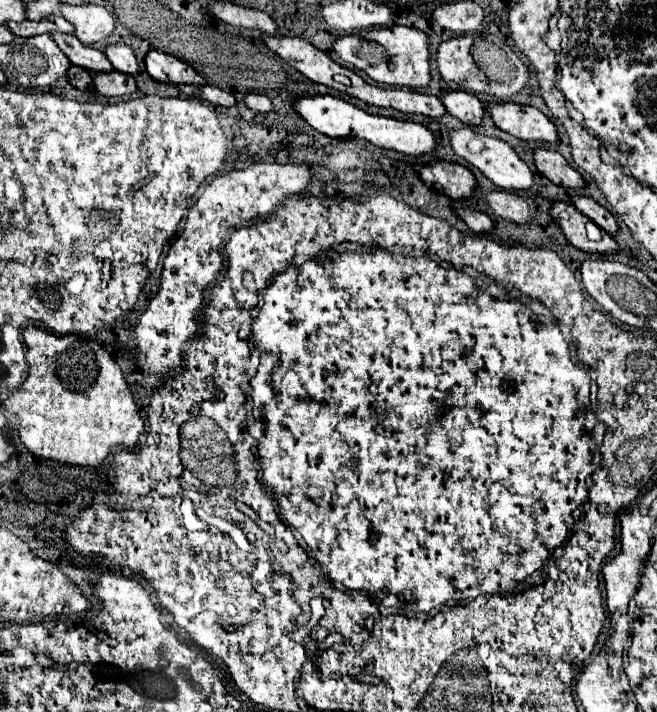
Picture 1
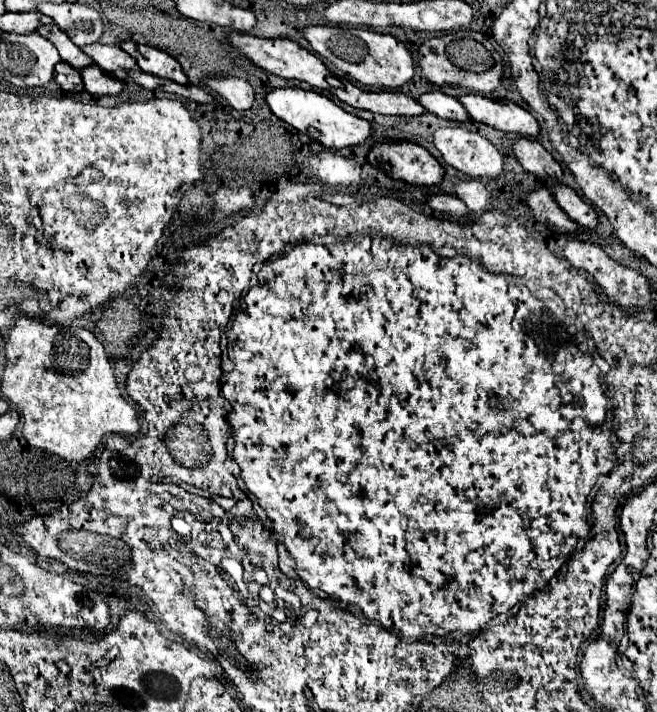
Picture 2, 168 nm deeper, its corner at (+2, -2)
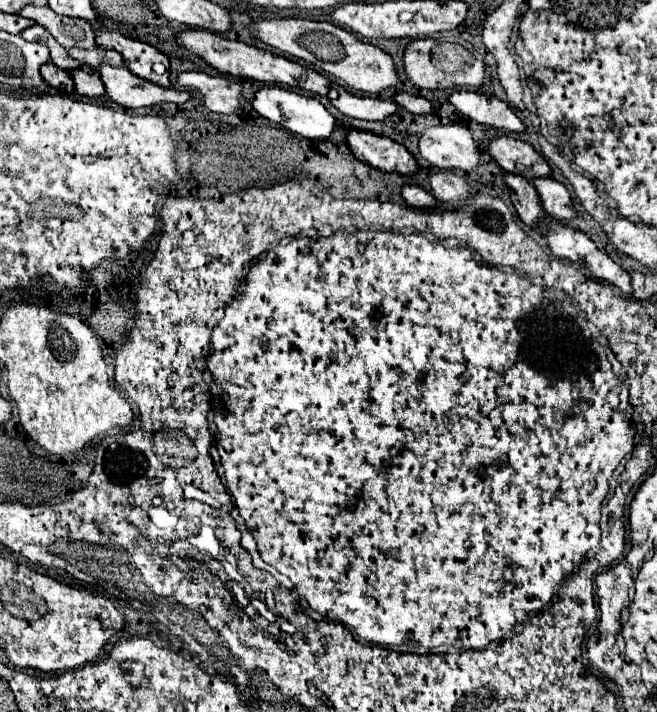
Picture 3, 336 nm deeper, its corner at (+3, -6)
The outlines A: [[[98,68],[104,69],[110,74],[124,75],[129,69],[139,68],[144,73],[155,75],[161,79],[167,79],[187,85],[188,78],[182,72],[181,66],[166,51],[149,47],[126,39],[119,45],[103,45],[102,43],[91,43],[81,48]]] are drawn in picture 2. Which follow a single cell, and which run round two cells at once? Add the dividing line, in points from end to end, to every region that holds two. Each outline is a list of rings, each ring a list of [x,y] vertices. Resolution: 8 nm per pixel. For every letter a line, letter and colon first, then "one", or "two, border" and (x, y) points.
A: two, border (118, 45), (135, 61), (137, 67)

